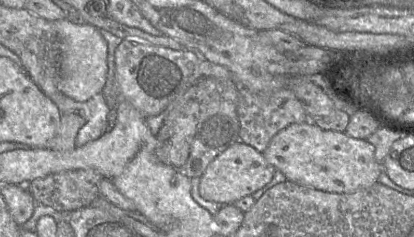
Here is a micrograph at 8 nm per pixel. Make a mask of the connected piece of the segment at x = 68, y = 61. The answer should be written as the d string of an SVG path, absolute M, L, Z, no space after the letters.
M66 18L53 23L60 42L58 90L65 96L85 102L102 92L107 77L108 48L101 30L89 23L75 24Z

